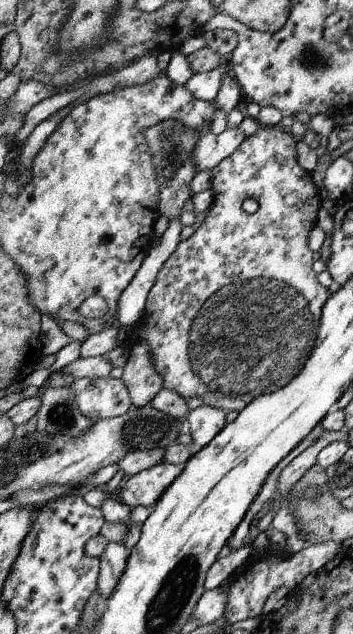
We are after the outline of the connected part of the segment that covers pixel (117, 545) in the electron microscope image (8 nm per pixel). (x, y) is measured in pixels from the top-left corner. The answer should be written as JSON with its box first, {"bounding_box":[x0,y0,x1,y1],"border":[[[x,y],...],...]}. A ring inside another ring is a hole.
{"bounding_box":[98,542,130,601],"border":[[[109,542],[100,559],[98,591],[103,601],[111,596],[126,569],[130,551],[122,542]]]}

